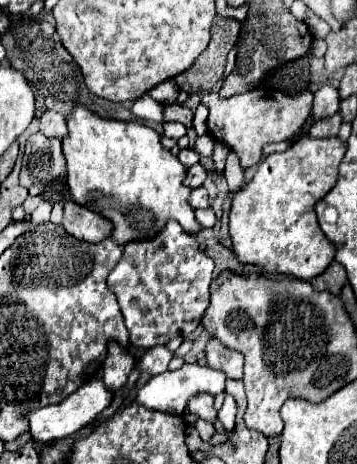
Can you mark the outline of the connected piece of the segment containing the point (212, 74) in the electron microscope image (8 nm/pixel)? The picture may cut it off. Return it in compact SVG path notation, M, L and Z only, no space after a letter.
M217 16L211 26L211 40L207 50L199 54L189 70L175 76L177 86L187 94L211 90L225 70L225 58L239 36L239 30L241 26L237 20Z

